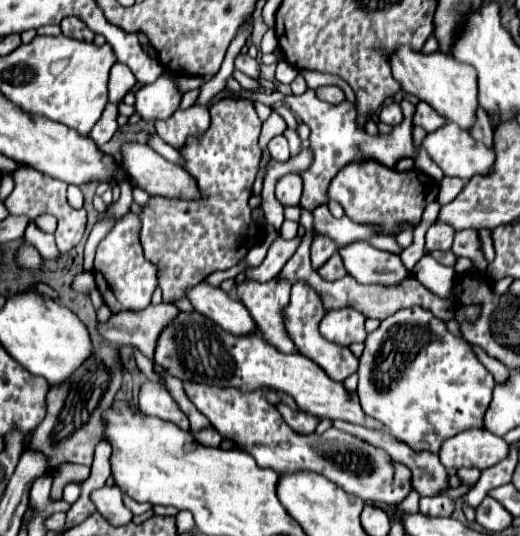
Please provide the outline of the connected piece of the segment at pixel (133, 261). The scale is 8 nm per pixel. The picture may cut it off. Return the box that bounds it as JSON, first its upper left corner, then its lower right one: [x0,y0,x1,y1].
[95,213,157,313]

